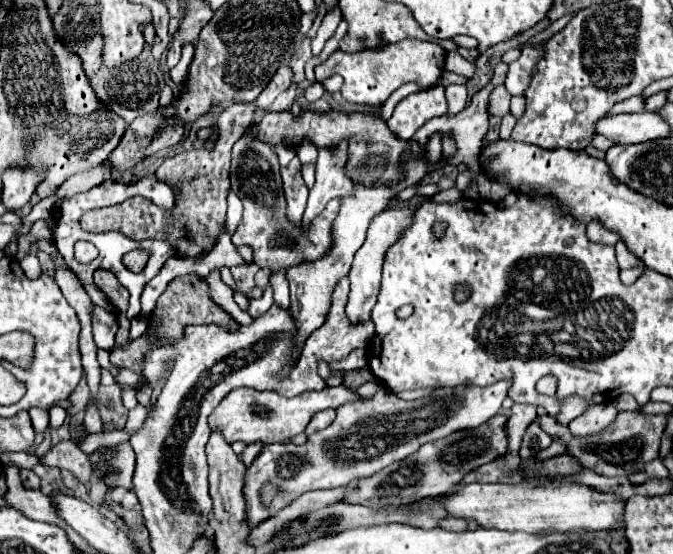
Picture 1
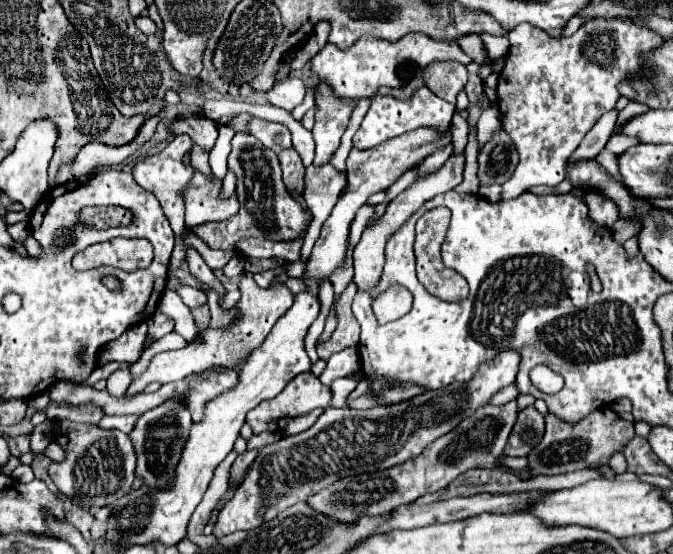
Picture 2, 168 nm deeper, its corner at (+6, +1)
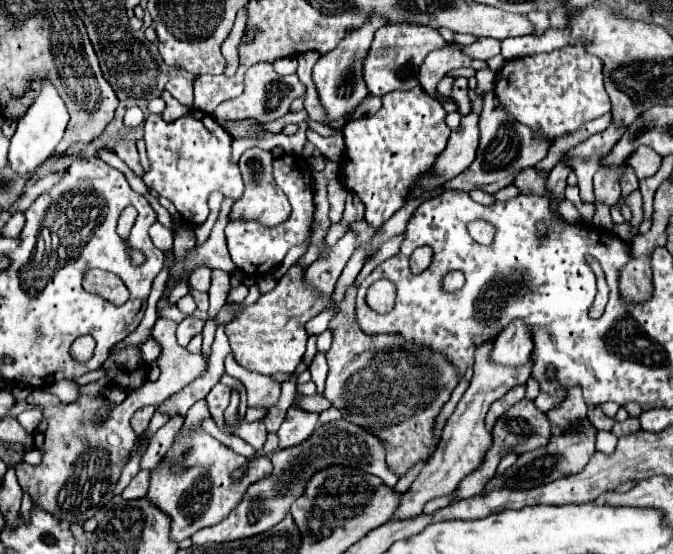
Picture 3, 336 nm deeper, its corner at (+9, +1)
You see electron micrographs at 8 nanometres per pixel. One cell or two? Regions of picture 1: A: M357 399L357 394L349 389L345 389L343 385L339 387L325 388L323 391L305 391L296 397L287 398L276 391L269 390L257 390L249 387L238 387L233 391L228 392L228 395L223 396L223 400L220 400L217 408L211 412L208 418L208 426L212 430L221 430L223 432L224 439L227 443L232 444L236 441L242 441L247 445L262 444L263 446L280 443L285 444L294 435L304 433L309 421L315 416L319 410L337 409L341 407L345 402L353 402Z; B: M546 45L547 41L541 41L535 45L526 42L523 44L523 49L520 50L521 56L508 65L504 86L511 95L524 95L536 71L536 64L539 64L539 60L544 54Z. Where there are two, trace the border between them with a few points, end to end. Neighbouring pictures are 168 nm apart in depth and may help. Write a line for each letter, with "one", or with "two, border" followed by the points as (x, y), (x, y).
A: one
B: one

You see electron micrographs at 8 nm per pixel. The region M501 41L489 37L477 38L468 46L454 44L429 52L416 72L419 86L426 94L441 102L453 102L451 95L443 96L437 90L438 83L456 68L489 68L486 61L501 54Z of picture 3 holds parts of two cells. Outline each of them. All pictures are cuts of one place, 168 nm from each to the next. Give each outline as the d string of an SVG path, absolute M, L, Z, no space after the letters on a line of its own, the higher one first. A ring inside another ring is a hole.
M489 37L477 38L473 44L468 46L454 44L456 49L460 49L463 54L477 60L488 61L497 54L501 54L501 41Z
M453 45L429 52L416 72L419 86L425 90L426 94L435 97L438 101L453 102L451 95L443 96L436 86L448 72L463 67L475 70L489 68L486 61L470 58Z

